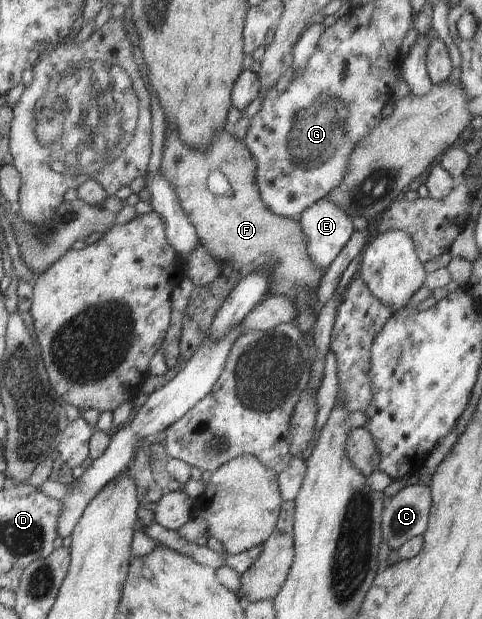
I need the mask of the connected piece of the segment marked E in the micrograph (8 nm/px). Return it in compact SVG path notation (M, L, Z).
M323 198L307 207L298 220L308 241L308 257L324 273L350 241L352 219L336 203Z

